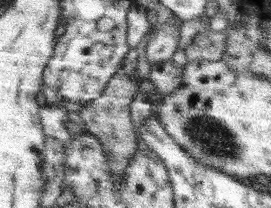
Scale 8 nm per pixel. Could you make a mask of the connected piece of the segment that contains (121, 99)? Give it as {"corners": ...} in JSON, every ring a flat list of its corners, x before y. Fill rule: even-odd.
{"corners":[[124,70,118,72,109,81,109,86,105,91,97,99,83,105,77,113,82,118,87,130,101,141,103,148,106,150,107,161,111,166,113,181,115,185,121,185,123,172,129,165,130,159,138,148,140,141,135,133,130,111,130,103,140,89]]}

